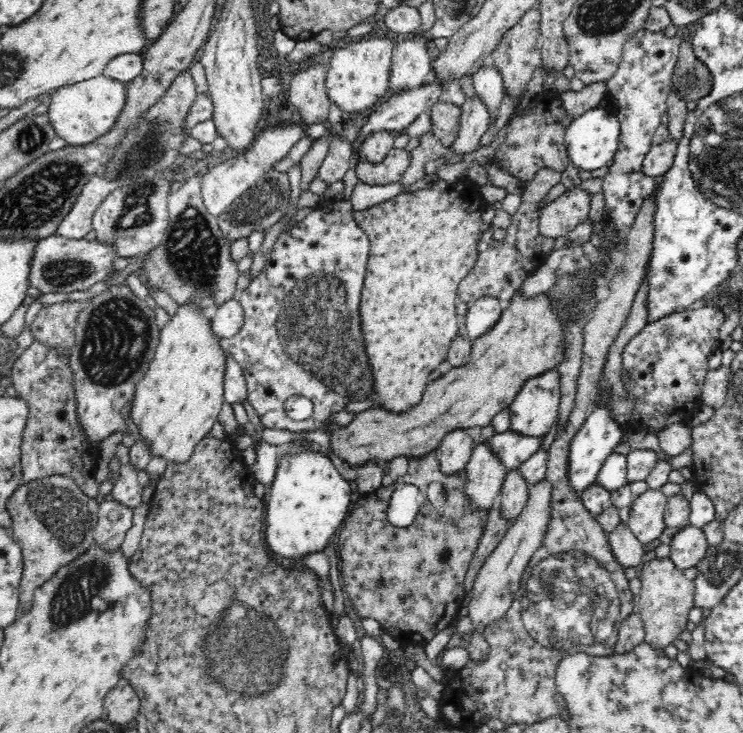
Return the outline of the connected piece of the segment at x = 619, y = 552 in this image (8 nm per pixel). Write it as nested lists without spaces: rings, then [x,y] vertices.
[[[620,523],[608,534],[609,544],[618,563],[625,569],[638,568],[643,560],[646,546],[636,539],[628,523]]]

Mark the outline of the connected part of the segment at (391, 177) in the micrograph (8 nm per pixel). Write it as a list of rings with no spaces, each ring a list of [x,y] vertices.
[[[394,147],[382,162],[372,163],[365,159],[355,166],[355,170],[363,183],[370,186],[384,186],[400,181],[410,163],[411,152]]]

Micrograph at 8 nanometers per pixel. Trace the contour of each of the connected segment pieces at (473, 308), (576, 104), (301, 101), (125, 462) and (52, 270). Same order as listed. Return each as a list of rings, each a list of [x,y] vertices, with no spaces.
[[[488,296],[470,303],[463,319],[468,337],[474,340],[490,332],[502,316],[503,310],[498,299]]]
[[[607,82],[588,84],[580,92],[562,92],[561,102],[564,104],[568,115],[573,119],[580,118],[584,112],[599,107],[607,94]]]
[[[310,66],[306,71],[288,74],[286,95],[300,112],[302,123],[327,123],[331,101],[326,91],[328,66]]]
[[[118,444],[115,457],[120,463],[118,480],[113,484],[111,490],[112,499],[134,509],[142,503],[142,485],[138,480],[138,469],[130,463],[128,447]]]
[[[56,234],[50,235],[40,239],[34,248],[28,282],[42,294],[83,291],[106,278],[110,270],[113,270],[114,258],[118,258],[118,255],[112,243],[98,239],[69,239]]]

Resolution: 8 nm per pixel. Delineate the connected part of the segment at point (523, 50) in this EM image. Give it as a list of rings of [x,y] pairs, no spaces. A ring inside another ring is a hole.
[[[537,6],[527,10],[522,18],[502,35],[501,41],[492,52],[494,66],[501,73],[505,91],[512,97],[521,97],[521,100],[527,94],[527,85],[534,71],[542,66],[540,18],[540,9]]]

